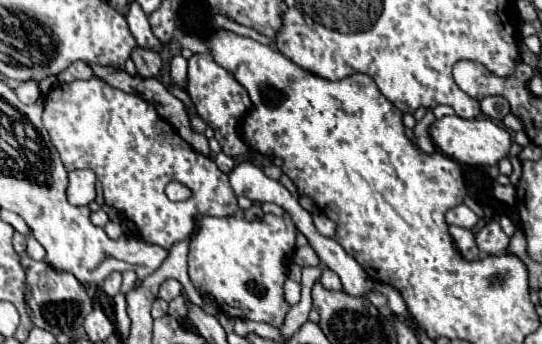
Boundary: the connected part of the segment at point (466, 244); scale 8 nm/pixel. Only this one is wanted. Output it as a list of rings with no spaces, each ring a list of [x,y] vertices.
[[[452,225],[452,227],[450,227],[450,235],[452,235],[458,251],[460,251],[468,261],[478,259],[480,249],[476,247],[476,239],[474,239],[474,233],[472,233],[472,231],[468,231],[468,229],[464,229],[464,227]]]

